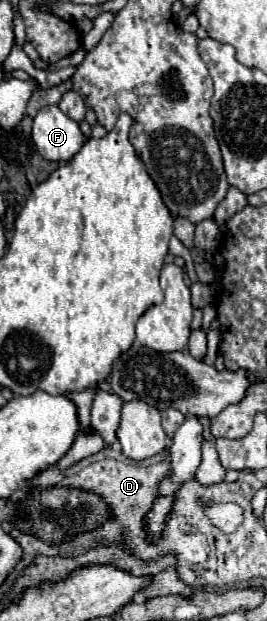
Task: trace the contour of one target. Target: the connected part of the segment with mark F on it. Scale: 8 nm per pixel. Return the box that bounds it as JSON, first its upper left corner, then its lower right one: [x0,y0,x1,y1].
[32,106,84,162]

